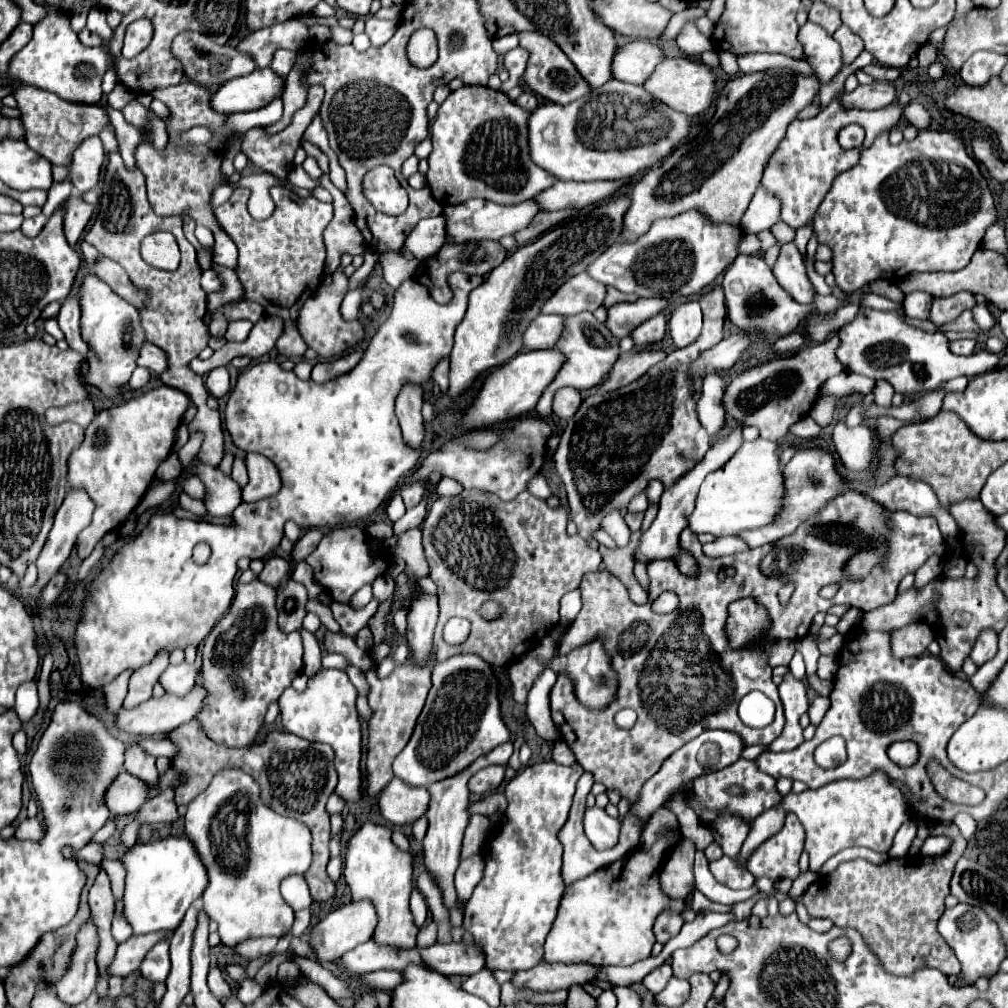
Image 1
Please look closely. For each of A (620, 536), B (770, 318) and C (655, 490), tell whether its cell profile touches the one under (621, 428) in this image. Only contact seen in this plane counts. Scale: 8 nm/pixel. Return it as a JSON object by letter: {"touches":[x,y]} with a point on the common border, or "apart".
{"A":{"touches":[607,515]},"B":{"touches":[725,302]},"C":{"touches":[657,479]}}

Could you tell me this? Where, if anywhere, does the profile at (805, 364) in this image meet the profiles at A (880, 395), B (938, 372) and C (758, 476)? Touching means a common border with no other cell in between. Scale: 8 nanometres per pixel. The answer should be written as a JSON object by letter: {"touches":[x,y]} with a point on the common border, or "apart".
{"A":"apart","B":{"touches":[836,351]},"C":{"touches":[770,440]}}

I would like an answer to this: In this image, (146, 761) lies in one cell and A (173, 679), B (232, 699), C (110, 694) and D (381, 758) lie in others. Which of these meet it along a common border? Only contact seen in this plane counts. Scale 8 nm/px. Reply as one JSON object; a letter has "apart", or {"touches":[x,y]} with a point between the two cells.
{"A":"apart","B":"apart","C":"apart","D":"apart"}

